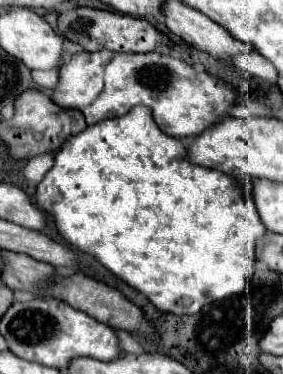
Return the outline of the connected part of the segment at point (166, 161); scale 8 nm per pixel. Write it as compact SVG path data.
M137 106L135 110L131 110L131 114L125 114L123 118L111 118L107 122L99 122L95 126L87 126L83 132L75 134L75 138L69 138L61 146L61 150L55 154L53 168L45 174L45 178L37 186L37 204L55 218L59 234L71 246L75 246L81 252L93 254L107 270L111 270L115 276L125 280L129 286L133 286L135 290L145 294L159 310L173 312L173 314L179 314L179 316L197 314L209 302L241 294L245 290L247 282L253 278L253 274L257 270L257 244L267 234L267 228L261 222L259 212L255 208L253 194L243 196L243 190L239 188L239 182L235 178L231 178L231 176L227 176L223 172L211 170L211 168L195 166L193 162L189 162L187 144L177 140L177 138L171 138L171 136L163 134L155 126L155 122L151 118L151 112L147 108L143 108L143 106Z

